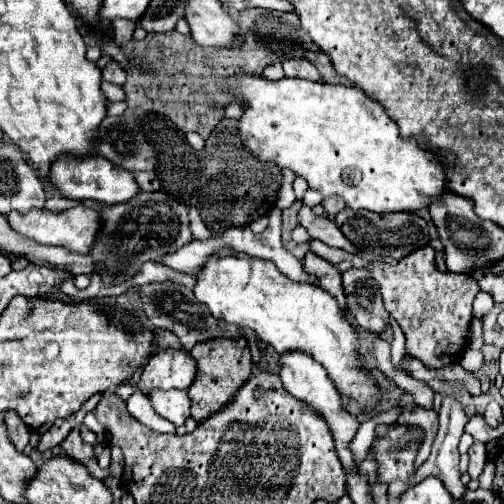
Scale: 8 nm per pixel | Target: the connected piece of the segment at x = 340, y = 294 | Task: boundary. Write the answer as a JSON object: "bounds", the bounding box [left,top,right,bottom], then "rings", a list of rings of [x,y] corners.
{"bounds":[304,252,346,308],"rings":[[[308,252],[304,256],[304,268],[310,274],[318,276],[320,288],[326,290],[328,294],[332,294],[340,302],[340,308],[346,308],[346,296],[344,296],[344,290],[342,290],[342,274],[340,274],[336,264],[330,264],[328,260],[320,258],[314,252]]]}

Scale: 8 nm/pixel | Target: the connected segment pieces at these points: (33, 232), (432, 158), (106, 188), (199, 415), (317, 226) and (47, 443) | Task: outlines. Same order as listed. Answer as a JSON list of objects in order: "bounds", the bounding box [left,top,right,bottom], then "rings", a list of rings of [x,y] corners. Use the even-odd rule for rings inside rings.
[{"bounds":[6,206,100,254],"rings":[[[76,206],[64,212],[50,212],[50,210],[28,210],[28,214],[12,212],[6,218],[16,232],[34,238],[40,244],[62,246],[80,254],[88,254],[88,250],[92,250],[92,242],[96,240],[96,230],[100,230],[100,210],[92,210],[88,206]]]},{"bounds":[228,74,448,212],"rings":[[[248,74],[228,78],[228,86],[244,104],[244,114],[238,120],[244,148],[260,158],[260,162],[274,162],[280,168],[290,168],[324,198],[340,196],[352,210],[418,212],[428,208],[434,198],[446,192],[448,178],[444,174],[444,166],[440,166],[440,158],[432,150],[420,148],[416,140],[400,138],[396,122],[374,98],[356,86],[352,88],[344,84],[324,84],[300,78],[282,78],[272,82]]]},{"bounds":[50,154,140,206],"rings":[[[92,154],[92,156],[86,156],[86,158],[74,158],[74,160],[62,156],[60,160],[56,160],[52,164],[50,180],[66,198],[94,200],[94,202],[106,204],[106,206],[128,202],[140,192],[140,186],[134,180],[132,172],[116,166],[114,162],[108,162],[106,158],[102,158],[98,154]]]},{"bounds":[188,338,252,422],"rings":[[[216,338],[200,342],[190,350],[190,354],[198,364],[198,372],[192,386],[188,388],[188,396],[192,400],[192,418],[196,422],[202,422],[216,414],[216,410],[224,408],[234,398],[236,390],[240,390],[240,386],[244,386],[244,382],[252,376],[252,354],[246,338],[240,340]]]},{"bounds":[298,206,360,254],"rings":[[[302,206],[300,212],[298,212],[298,220],[308,230],[310,238],[322,240],[328,246],[342,248],[342,250],[346,250],[350,254],[358,254],[360,252],[360,250],[356,250],[356,246],[352,246],[352,242],[348,242],[348,238],[344,238],[344,234],[336,226],[336,222],[330,220],[328,216],[318,216],[312,208]]]},{"bounds":[36,420,72,452],"rings":[[[56,420],[52,424],[52,428],[40,436],[40,442],[38,442],[36,450],[38,452],[46,452],[46,450],[58,446],[70,434],[70,430],[72,430],[72,426],[70,426],[68,420]]]}]

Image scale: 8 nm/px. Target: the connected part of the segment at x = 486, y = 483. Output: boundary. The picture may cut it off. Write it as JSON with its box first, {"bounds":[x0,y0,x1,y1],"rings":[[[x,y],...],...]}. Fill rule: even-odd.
{"bounds":[479,461,495,490],"rings":[[[487,461],[482,474],[479,476],[479,487],[491,490],[495,476],[495,465],[491,461]]]}

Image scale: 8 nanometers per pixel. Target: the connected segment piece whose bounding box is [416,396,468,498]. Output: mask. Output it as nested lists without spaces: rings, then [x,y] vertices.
[[[452,398],[442,400],[440,418],[438,418],[438,434],[434,438],[434,454],[418,468],[416,482],[436,476],[442,480],[446,490],[452,494],[452,498],[460,498],[464,494],[466,486],[460,482],[460,470],[458,470],[458,442],[464,434],[468,418],[462,410],[462,406]]]

